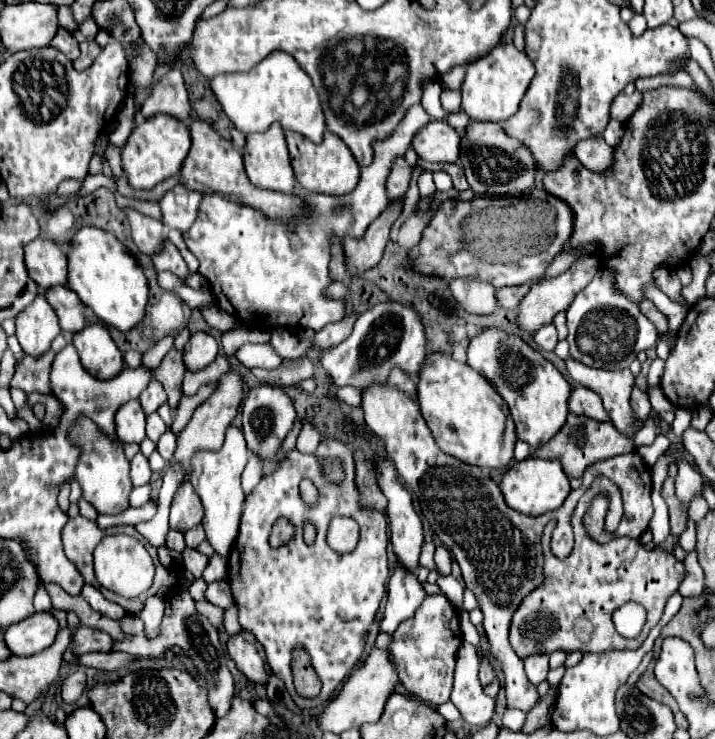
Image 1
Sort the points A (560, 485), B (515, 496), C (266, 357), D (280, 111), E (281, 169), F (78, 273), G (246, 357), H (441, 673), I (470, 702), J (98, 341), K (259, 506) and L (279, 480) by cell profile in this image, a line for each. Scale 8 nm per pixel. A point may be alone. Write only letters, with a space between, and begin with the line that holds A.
A B
C G
D
E
F
H
I
J
K L

